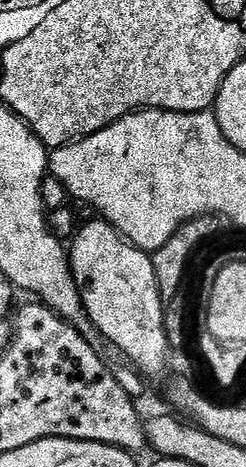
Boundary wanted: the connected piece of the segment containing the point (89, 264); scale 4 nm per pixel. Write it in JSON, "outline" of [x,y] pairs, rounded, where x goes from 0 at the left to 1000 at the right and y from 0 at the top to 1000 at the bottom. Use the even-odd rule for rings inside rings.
{"outline":[[[386,475],[346,486],[337,480],[285,520],[293,591],[350,670],[374,694],[480,739],[488,754],[573,803],[650,803],[683,786],[691,745],[667,702],[675,649],[650,636],[650,612],[626,593],[618,548],[561,535],[443,478]]]}

